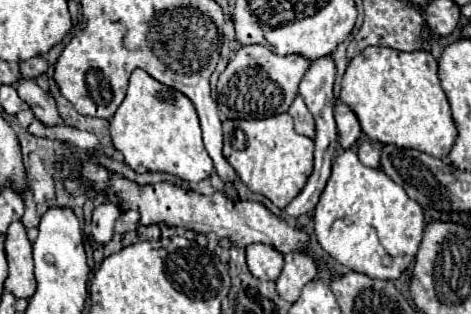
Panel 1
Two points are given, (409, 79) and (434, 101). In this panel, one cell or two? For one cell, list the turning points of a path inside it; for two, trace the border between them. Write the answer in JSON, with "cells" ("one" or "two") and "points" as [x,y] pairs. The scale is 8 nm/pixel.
{"cells":"one","points":[[418,88]]}

